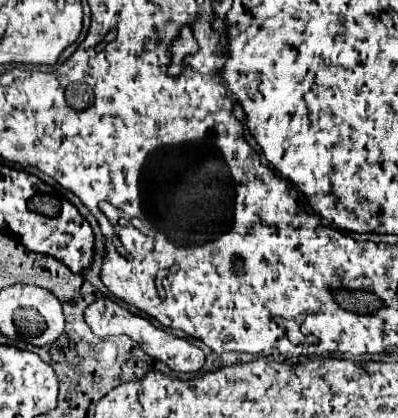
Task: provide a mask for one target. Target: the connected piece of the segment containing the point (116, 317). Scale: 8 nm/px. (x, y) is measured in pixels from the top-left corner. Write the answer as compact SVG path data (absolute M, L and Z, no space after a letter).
M100 297L92 305L88 305L88 309L84 311L84 319L86 319L88 327L94 331L94 335L98 335L100 339L112 337L112 335L128 335L134 341L138 341L148 355L166 363L176 373L196 373L204 365L204 353L198 347L194 347L192 343L188 343L184 337L176 337L164 329L154 327L148 319L130 313L128 309L120 307L116 301L108 299L108 297Z

